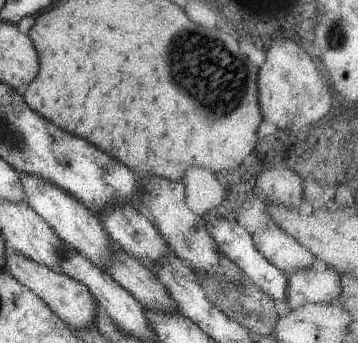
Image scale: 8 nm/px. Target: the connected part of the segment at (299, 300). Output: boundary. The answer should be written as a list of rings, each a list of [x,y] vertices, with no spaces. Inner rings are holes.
[[[300,268],[287,273],[287,300],[283,309],[295,310],[309,303],[337,303],[341,286],[333,268]]]

